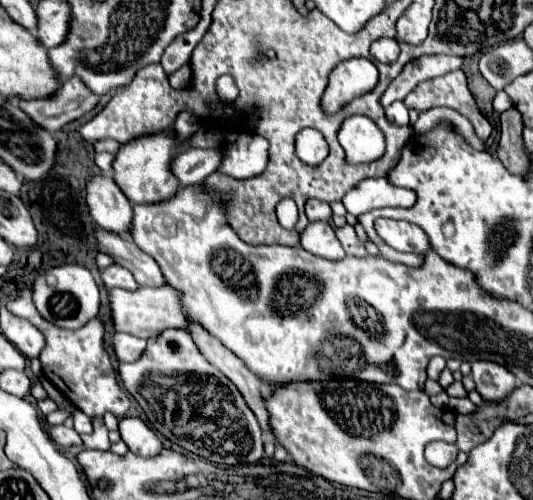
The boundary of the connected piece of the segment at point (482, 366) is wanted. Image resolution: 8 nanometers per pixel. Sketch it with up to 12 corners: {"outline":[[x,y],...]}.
{"outline":[[475,361],[471,377],[485,403],[517,389],[513,373]]}

